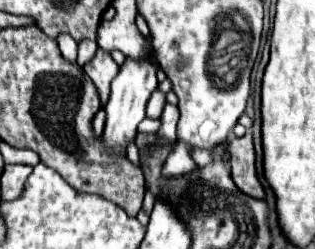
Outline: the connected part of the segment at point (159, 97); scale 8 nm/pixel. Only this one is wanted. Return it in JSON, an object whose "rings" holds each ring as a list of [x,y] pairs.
{"rings":[[[156,89],[156,91],[152,93],[152,97],[150,97],[150,101],[148,101],[146,115],[148,115],[150,119],[160,119],[164,105],[166,105],[166,95],[164,95],[160,89]]]}

